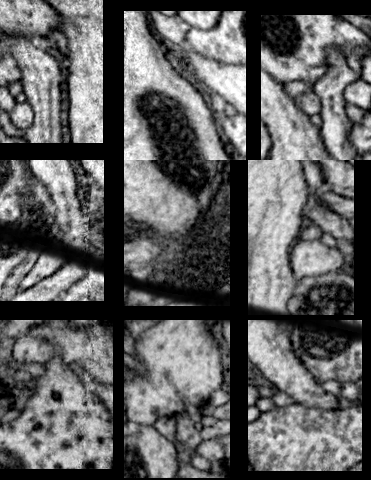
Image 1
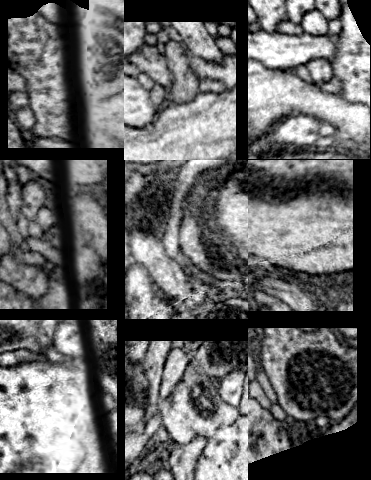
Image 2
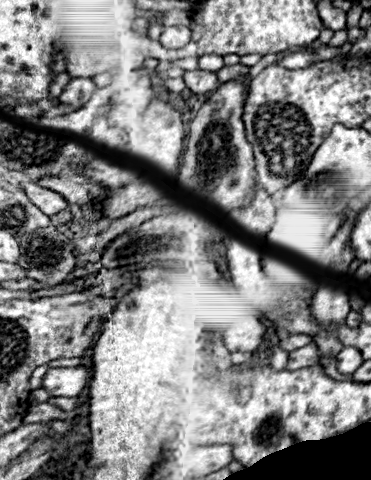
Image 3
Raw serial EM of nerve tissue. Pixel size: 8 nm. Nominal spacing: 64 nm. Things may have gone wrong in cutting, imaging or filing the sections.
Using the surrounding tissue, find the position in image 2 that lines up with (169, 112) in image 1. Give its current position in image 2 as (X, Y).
(334, 178)

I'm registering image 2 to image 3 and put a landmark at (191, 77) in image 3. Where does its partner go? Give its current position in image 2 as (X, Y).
(34, 205)

